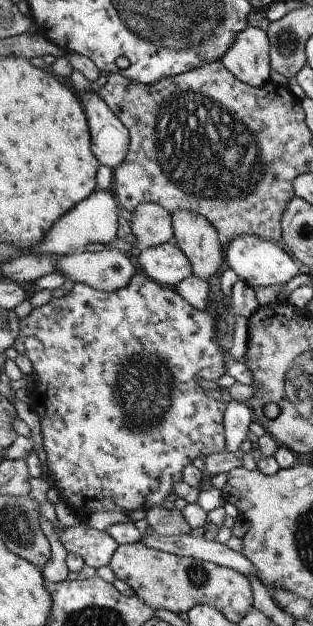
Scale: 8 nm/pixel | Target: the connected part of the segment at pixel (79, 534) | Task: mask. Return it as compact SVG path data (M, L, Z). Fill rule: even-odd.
M53 521L52 525L58 540L68 552L80 555L87 565L95 569L110 565L111 558L119 546L110 533L83 523L76 527L65 527L59 521Z

